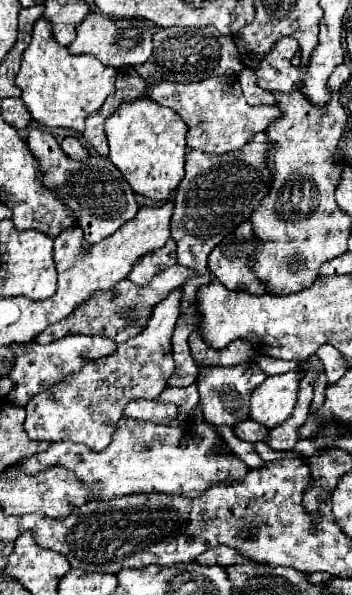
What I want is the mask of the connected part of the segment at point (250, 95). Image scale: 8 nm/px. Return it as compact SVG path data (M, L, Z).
M250 67L242 69L238 79L240 79L240 85L242 85L244 97L246 97L246 101L248 101L250 105L276 105L276 103L274 103L274 101L276 101L274 95L268 93L268 91L264 91L264 89L260 89L260 87L256 85L254 71L252 71Z

